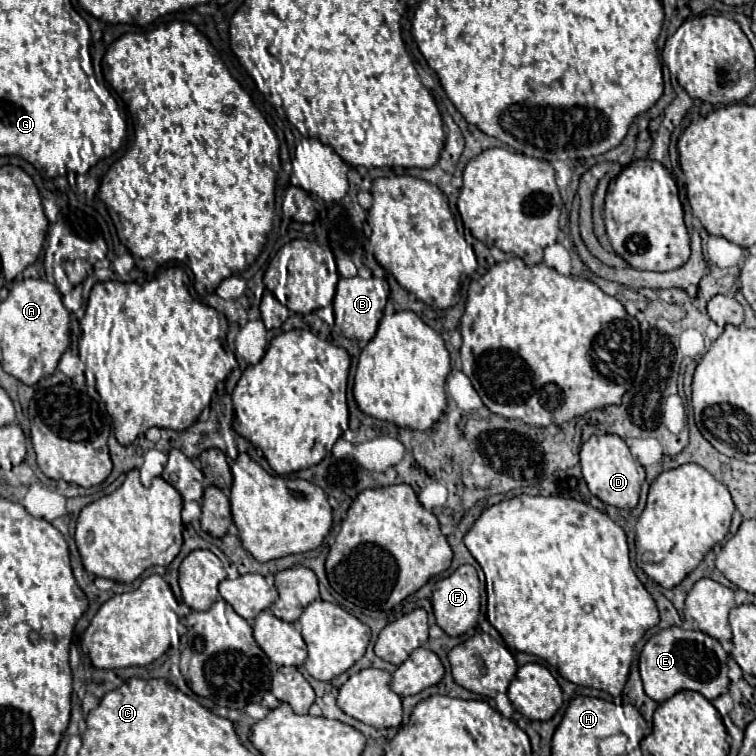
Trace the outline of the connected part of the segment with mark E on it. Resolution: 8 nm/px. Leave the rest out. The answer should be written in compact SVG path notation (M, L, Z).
M661 630L659 634L647 640L639 656L639 670L645 694L655 702L663 702L681 690L693 690L703 694L707 700L713 700L729 688L727 658L729 654L723 650L723 646L715 638L703 634L701 630Z

